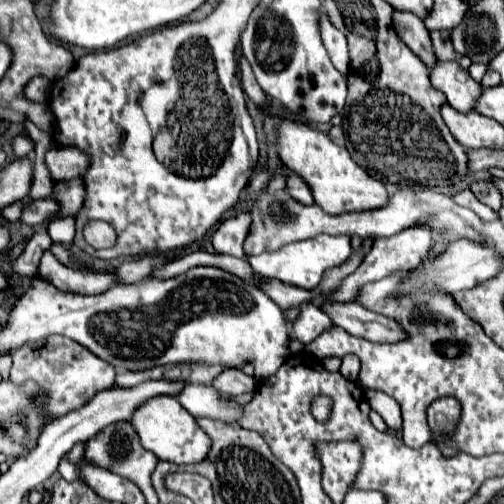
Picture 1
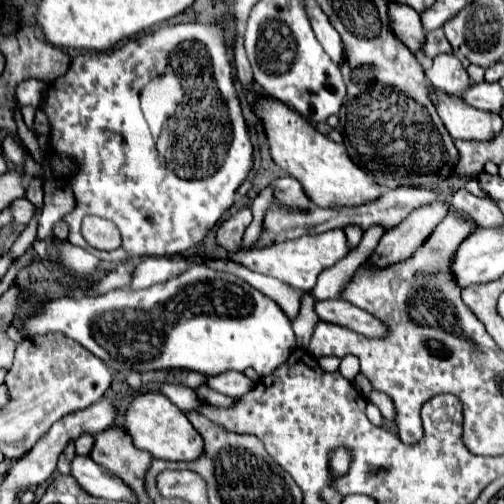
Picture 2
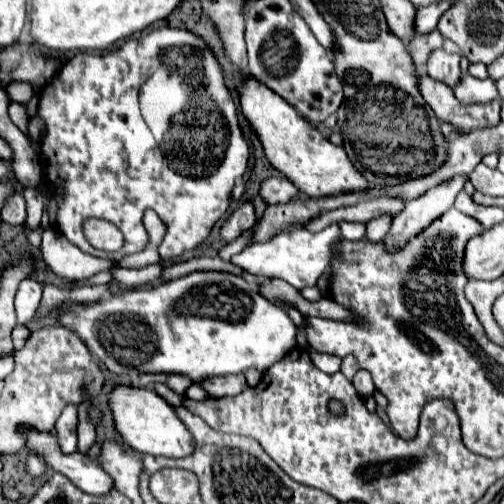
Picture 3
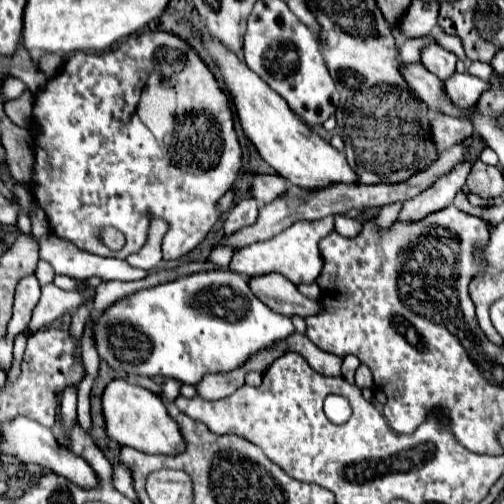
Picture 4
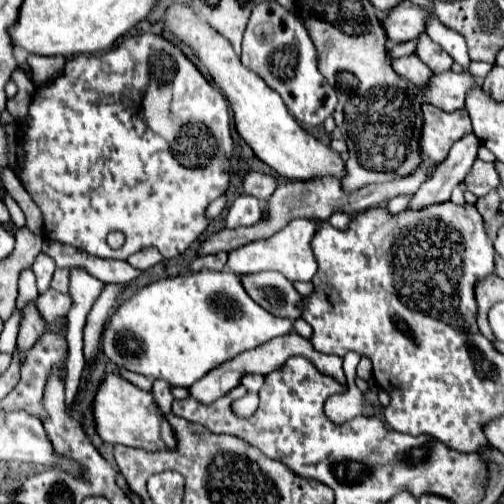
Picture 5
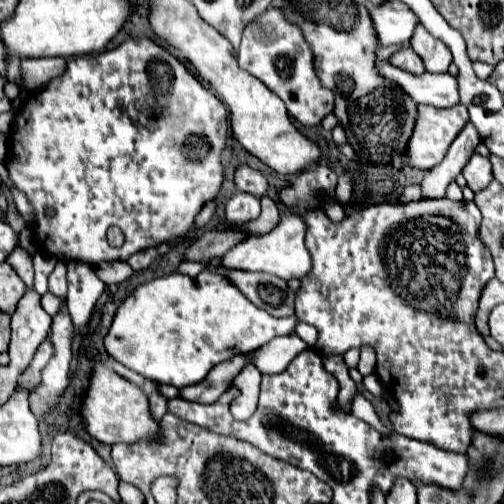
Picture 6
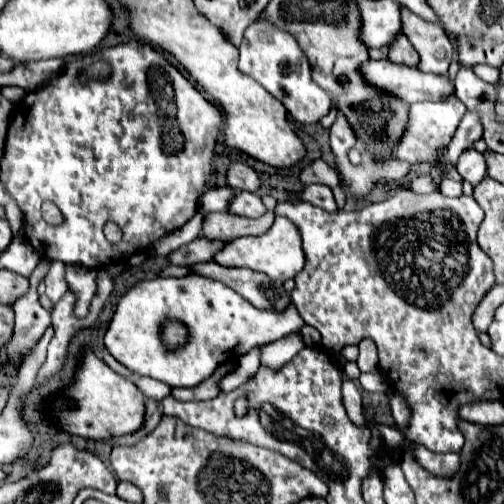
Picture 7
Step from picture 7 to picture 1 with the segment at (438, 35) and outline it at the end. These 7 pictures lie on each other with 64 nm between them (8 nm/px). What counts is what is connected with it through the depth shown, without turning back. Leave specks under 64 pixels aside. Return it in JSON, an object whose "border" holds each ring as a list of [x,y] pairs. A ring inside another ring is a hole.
{"border":[[[456,60],[452,62],[438,62],[432,72],[430,80],[436,90],[444,92],[448,98],[448,104],[458,112],[474,112],[476,100],[482,94],[482,86],[472,80],[468,70],[462,70]]]}

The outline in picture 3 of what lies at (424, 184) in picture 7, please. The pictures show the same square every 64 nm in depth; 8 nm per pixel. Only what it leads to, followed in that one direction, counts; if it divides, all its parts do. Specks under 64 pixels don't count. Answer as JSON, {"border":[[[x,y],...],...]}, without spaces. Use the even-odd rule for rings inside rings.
{"border":[[[380,216],[380,220],[372,220],[366,224],[366,240],[368,242],[380,242],[386,234],[388,234],[388,228],[390,228],[390,222],[388,216]]]}

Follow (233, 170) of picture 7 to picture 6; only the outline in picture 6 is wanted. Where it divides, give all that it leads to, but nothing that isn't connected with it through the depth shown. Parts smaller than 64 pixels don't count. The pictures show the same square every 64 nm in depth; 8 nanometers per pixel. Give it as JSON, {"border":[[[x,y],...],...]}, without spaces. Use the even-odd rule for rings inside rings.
{"border":[[[238,166],[236,174],[234,174],[234,184],[238,190],[254,194],[258,198],[266,196],[268,192],[268,180],[264,178],[264,174],[260,170],[254,170],[250,166]]]}

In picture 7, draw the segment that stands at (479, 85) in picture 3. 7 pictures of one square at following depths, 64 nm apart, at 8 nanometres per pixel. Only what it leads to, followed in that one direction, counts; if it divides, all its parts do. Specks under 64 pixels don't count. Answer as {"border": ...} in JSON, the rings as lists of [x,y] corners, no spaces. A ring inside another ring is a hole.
{"border":[[[368,60],[368,64],[364,64],[362,68],[364,78],[382,92],[388,92],[392,96],[398,96],[400,100],[404,100],[406,104],[414,104],[414,102],[440,102],[446,100],[454,94],[454,84],[450,82],[448,76],[438,76],[438,74],[426,74],[420,72],[416,68],[404,68],[400,64],[392,64],[390,60]]]}

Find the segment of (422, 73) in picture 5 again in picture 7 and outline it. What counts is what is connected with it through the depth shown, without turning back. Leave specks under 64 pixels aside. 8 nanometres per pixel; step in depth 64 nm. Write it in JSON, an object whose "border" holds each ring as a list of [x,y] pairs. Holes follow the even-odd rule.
{"border":[[[400,36],[400,40],[396,40],[396,44],[390,44],[390,62],[396,64],[404,64],[410,68],[418,68],[420,58],[416,56],[416,50],[412,48],[412,44],[408,44],[406,36]]]}

